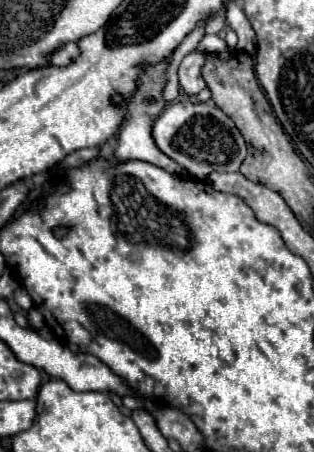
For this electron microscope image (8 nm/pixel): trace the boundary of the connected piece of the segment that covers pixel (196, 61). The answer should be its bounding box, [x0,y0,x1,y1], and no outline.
[178,50,210,96]

